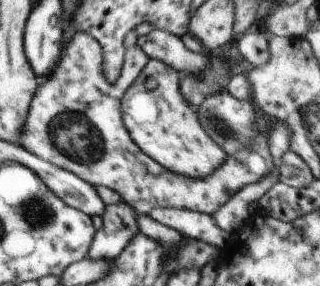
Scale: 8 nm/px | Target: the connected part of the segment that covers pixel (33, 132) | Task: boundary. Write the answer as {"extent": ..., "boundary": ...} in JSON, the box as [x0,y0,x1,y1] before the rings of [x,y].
{"extent":[19,31,276,215],"boundary":[[[83,31],[75,33],[75,37],[71,37],[71,41],[67,41],[67,45],[65,45],[65,51],[63,51],[63,55],[60,55],[59,61],[56,63],[57,69],[54,69],[49,76],[44,79],[40,86],[35,91],[35,95],[31,100],[31,105],[28,109],[27,119],[25,119],[25,123],[23,123],[23,127],[21,129],[21,133],[19,133],[19,145],[24,147],[29,153],[60,167],[61,169],[66,169],[75,175],[87,181],[87,183],[91,183],[93,187],[107,187],[109,189],[113,189],[121,196],[122,201],[131,205],[135,211],[138,212],[139,215],[150,215],[156,208],[177,208],[177,209],[188,209],[191,211],[206,213],[209,215],[213,215],[220,207],[223,207],[225,203],[227,203],[242,187],[246,185],[251,185],[252,183],[259,183],[263,177],[267,177],[273,169],[275,169],[276,161],[273,159],[270,149],[269,149],[269,127],[267,127],[267,121],[265,121],[265,117],[263,117],[264,111],[261,108],[258,108],[259,111],[259,133],[255,135],[255,139],[253,139],[253,143],[247,147],[247,149],[243,149],[243,151],[237,151],[234,156],[228,155],[226,162],[215,171],[215,173],[211,173],[211,175],[207,175],[207,177],[203,177],[203,179],[191,179],[191,177],[183,177],[183,175],[177,175],[177,173],[173,173],[168,169],[164,169],[164,167],[157,163],[154,159],[151,159],[149,155],[143,153],[142,149],[139,149],[139,146],[131,139],[131,135],[127,129],[125,129],[125,125],[123,123],[123,113],[121,113],[121,100],[123,99],[123,95],[131,85],[139,73],[143,71],[145,65],[150,60],[148,55],[139,47],[127,47],[126,53],[124,55],[123,67],[121,67],[121,73],[119,73],[119,77],[115,79],[114,82],[107,81],[107,75],[103,73],[103,47],[99,41],[95,39],[92,35],[85,33]]]}

